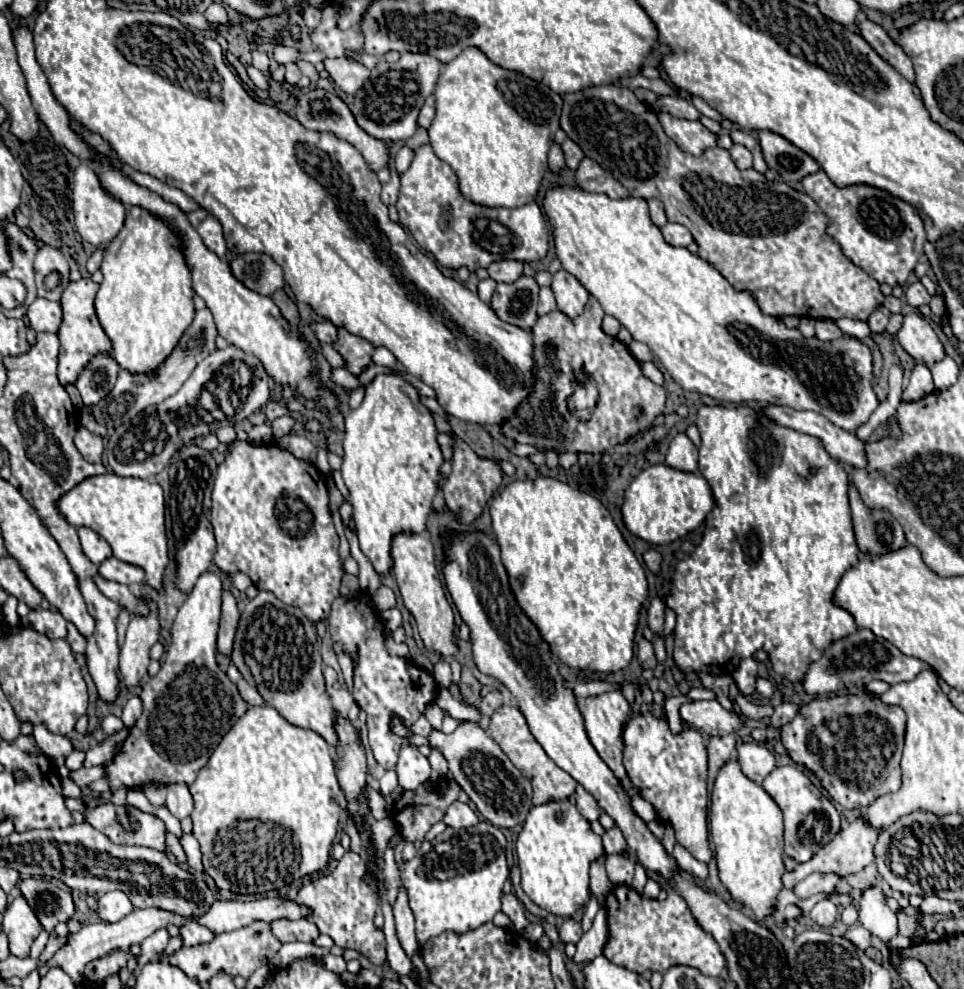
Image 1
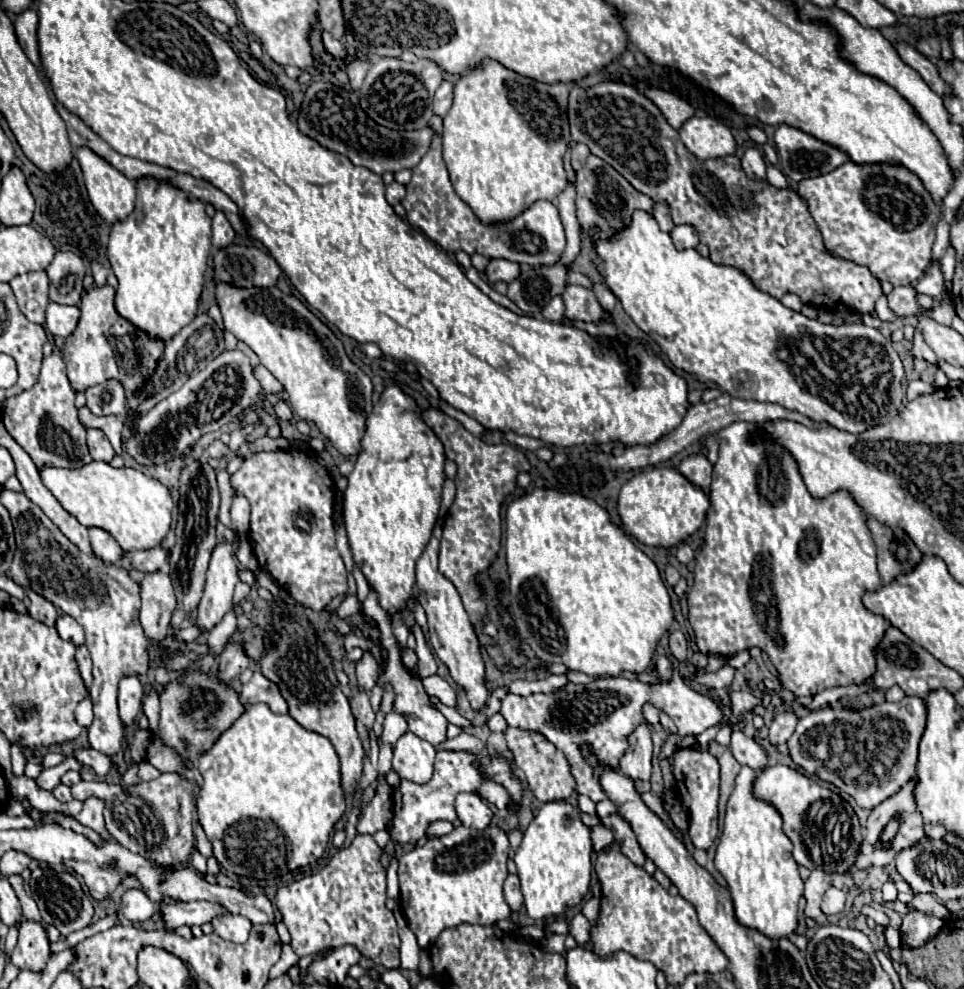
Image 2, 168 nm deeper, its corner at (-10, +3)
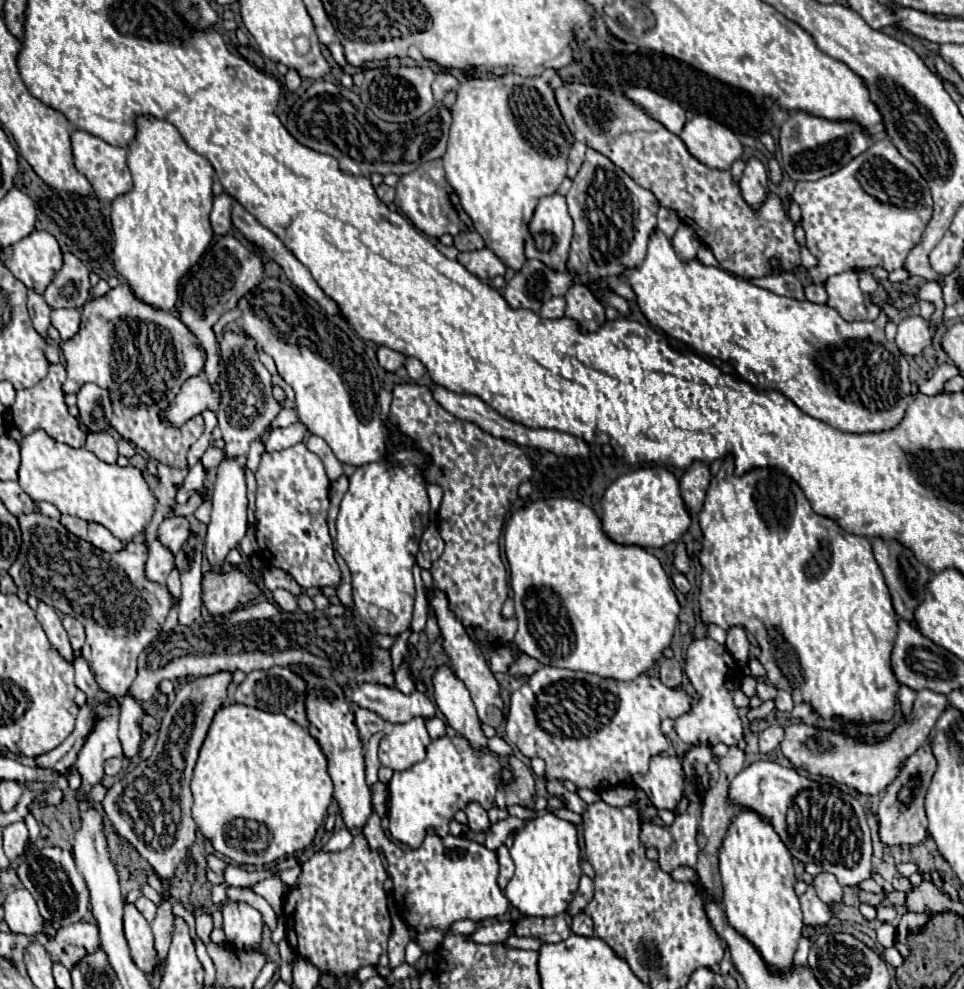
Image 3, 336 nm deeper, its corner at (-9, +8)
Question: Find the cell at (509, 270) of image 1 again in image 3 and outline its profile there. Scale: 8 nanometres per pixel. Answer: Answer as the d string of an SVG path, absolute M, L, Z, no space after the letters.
M489 248L475 250L475 252L461 252L457 260L481 280L493 280L495 276L505 276L507 272L507 266L503 264L503 260Z

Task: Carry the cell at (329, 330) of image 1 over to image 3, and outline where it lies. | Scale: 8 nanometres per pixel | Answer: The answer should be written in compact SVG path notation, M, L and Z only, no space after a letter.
M379 346L377 348L377 360L387 372L395 372L403 364L405 356L395 352L395 350L391 350L391 348L387 348L387 346Z

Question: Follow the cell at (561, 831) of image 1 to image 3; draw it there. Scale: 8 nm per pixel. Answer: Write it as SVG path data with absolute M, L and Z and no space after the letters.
M553 812L537 816L535 820L527 822L521 832L517 832L511 858L515 862L515 876L509 880L505 896L521 914L545 918L567 910L583 874L579 866L581 848L575 824L561 820Z

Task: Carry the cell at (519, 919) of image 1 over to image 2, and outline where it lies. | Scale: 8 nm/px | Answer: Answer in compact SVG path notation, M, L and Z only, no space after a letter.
M508 875L504 881L504 897L512 911L518 911L522 907L522 893L520 893L520 881L518 875Z

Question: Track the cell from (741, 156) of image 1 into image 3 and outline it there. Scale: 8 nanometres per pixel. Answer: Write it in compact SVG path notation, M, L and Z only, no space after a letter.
M751 156L745 164L745 170L743 170L743 176L739 182L747 204L757 208L767 196L767 184L769 184L767 168L763 166L763 162L759 158Z

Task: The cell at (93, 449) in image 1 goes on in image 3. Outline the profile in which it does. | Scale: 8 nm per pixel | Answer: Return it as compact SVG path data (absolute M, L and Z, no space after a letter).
M107 432L89 434L85 448L91 450L95 456L99 456L107 464L115 464L115 460L117 460L117 442Z

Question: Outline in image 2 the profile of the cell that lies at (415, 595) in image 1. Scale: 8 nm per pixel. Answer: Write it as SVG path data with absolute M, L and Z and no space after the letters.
M438 521L428 547L416 561L416 587L418 587L418 595L420 595L418 601L426 609L426 615L428 615L428 627L430 627L428 633L430 633L430 643L432 643L434 653L448 667L452 679L466 691L470 707L474 711L482 711L486 707L486 699L488 699L488 689L486 689L486 679L484 679L486 667L484 667L478 637L474 633L474 627L462 605L462 599L460 599L458 591L454 591L454 585L438 571L440 535L442 535L442 522Z

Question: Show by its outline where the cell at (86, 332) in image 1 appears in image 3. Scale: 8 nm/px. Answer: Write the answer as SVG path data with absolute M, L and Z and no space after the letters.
M117 286L105 296L85 302L81 328L73 338L63 342L61 350L67 368L65 394L77 394L87 382L109 390L115 414L113 428L125 440L143 448L157 462L173 468L187 466L187 452L203 434L203 418L191 418L181 430L159 418L159 410L175 398L189 376L201 372L205 362L197 338L179 318L143 304L133 296L129 286Z

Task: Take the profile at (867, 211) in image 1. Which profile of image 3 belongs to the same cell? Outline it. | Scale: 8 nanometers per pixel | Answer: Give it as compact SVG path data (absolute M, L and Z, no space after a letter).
M889 138L875 140L869 150L825 178L815 182L797 182L793 200L801 206L801 222L807 236L807 248L819 260L819 266L809 270L813 284L823 284L829 276L847 270L867 270L881 266L887 272L893 272L903 268L909 250L917 246L933 214L933 200L927 182L921 178L919 170L899 154Z

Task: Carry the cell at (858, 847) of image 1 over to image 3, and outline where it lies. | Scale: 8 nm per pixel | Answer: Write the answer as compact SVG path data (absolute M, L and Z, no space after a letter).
M925 744L913 756L907 758L901 774L895 778L891 786L887 786L885 796L881 798L875 812L879 824L879 840L885 846L915 846L927 838L927 816L925 816L923 800L925 800L925 790L935 772L935 766L937 762L931 752L931 746Z

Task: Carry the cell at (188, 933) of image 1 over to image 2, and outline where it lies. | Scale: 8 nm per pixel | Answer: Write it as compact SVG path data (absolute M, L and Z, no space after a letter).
M232 913L214 917L212 925L214 925L216 935L220 935L222 939L232 941L232 943L246 943L248 933L252 929L250 919L246 919L242 915L232 915Z

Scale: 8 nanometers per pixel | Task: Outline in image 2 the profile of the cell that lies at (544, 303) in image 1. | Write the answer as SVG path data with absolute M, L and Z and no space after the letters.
M554 297L544 309L542 309L542 315L544 319L548 321L562 321L564 317L564 301L560 297Z

